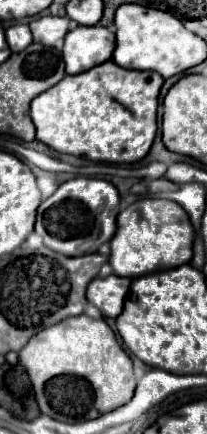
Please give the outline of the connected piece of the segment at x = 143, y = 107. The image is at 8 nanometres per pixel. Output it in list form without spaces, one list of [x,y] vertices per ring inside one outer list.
[[[106,61],[80,75],[66,75],[60,83],[32,101],[30,117],[36,125],[36,139],[60,153],[78,155],[90,161],[136,163],[146,157],[156,137],[156,109],[162,83],[164,79],[156,71],[130,71],[118,67],[114,61]]]

